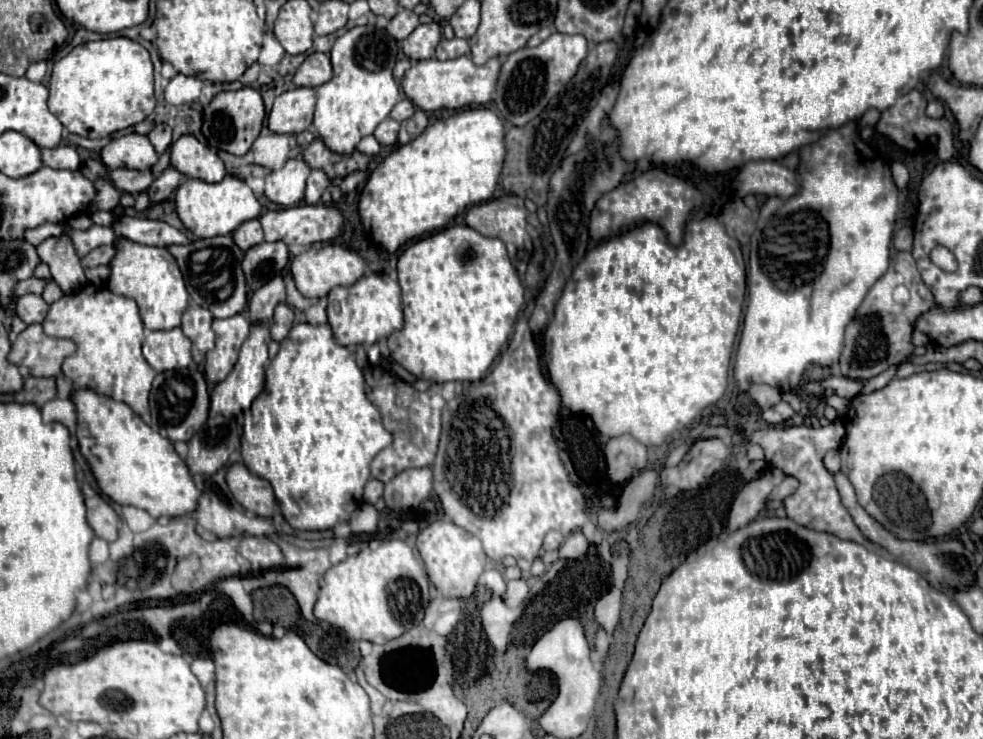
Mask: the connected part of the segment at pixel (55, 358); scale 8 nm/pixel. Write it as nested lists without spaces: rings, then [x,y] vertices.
[[[41,324],[27,326],[11,346],[9,362],[27,366],[31,376],[59,376],[63,360],[75,350],[73,340],[49,338]]]

